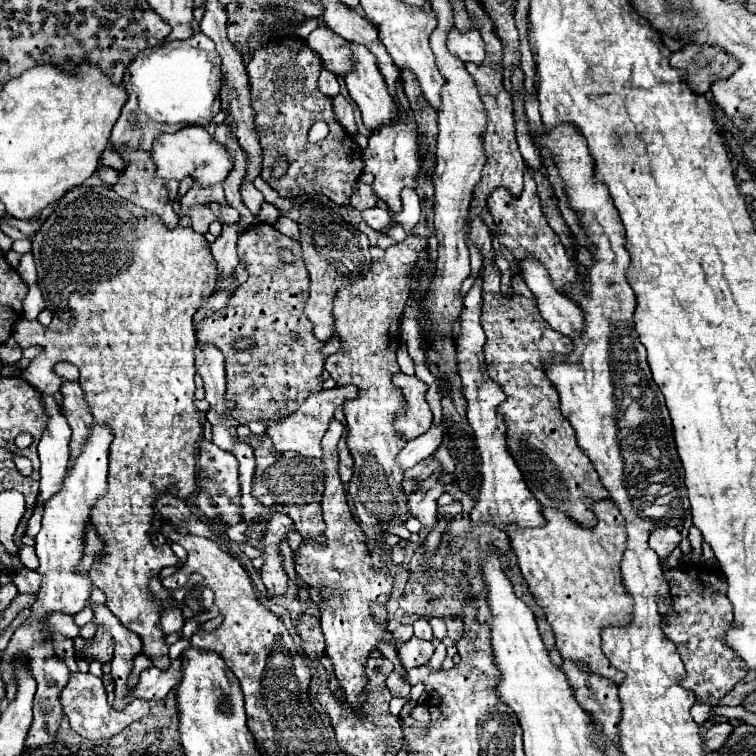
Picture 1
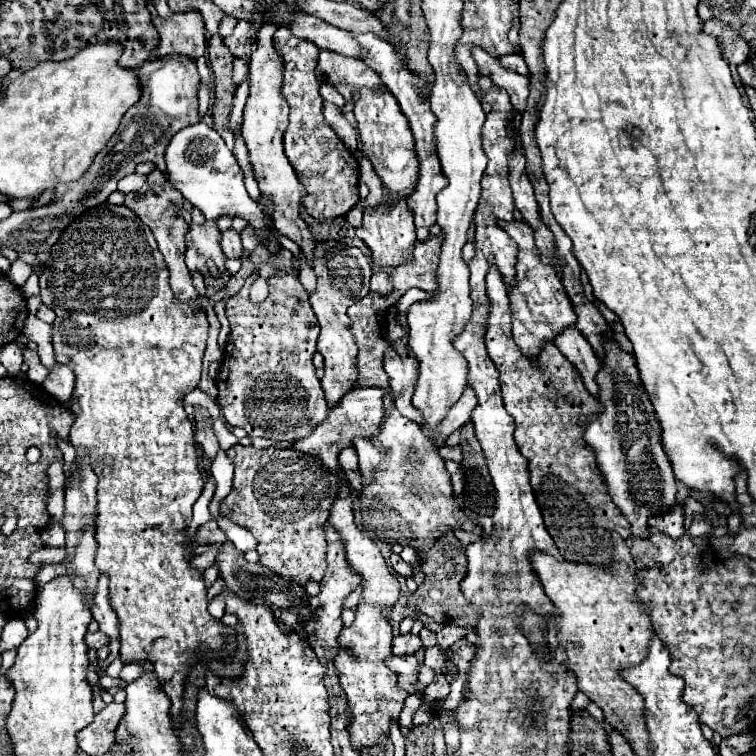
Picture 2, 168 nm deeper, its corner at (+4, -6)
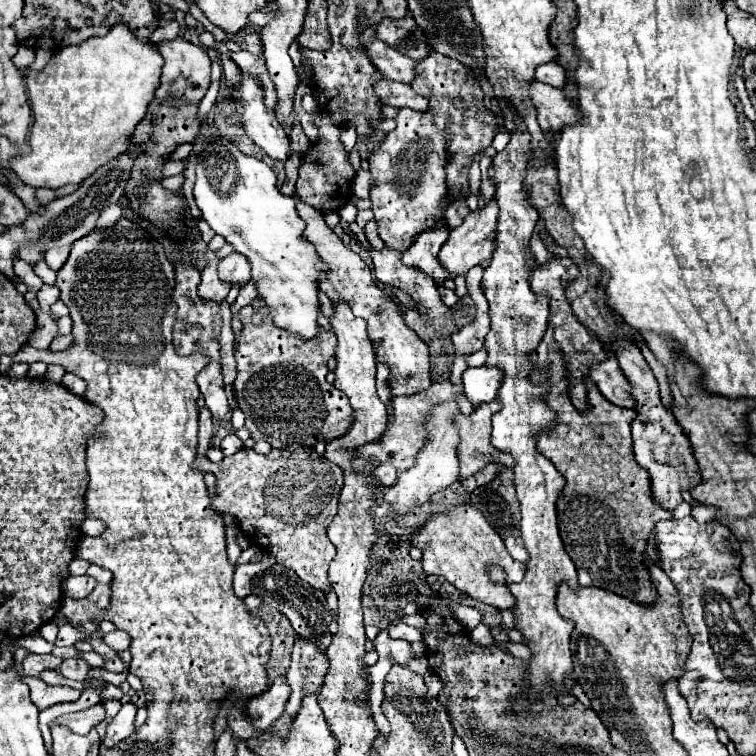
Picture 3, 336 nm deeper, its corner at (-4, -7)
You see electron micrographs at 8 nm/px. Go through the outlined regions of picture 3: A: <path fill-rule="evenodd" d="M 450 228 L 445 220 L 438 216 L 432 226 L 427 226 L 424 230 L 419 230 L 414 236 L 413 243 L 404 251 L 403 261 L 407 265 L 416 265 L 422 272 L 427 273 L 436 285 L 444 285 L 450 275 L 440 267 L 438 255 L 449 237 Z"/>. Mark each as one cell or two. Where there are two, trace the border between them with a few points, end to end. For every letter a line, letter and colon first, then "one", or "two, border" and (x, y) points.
A: one

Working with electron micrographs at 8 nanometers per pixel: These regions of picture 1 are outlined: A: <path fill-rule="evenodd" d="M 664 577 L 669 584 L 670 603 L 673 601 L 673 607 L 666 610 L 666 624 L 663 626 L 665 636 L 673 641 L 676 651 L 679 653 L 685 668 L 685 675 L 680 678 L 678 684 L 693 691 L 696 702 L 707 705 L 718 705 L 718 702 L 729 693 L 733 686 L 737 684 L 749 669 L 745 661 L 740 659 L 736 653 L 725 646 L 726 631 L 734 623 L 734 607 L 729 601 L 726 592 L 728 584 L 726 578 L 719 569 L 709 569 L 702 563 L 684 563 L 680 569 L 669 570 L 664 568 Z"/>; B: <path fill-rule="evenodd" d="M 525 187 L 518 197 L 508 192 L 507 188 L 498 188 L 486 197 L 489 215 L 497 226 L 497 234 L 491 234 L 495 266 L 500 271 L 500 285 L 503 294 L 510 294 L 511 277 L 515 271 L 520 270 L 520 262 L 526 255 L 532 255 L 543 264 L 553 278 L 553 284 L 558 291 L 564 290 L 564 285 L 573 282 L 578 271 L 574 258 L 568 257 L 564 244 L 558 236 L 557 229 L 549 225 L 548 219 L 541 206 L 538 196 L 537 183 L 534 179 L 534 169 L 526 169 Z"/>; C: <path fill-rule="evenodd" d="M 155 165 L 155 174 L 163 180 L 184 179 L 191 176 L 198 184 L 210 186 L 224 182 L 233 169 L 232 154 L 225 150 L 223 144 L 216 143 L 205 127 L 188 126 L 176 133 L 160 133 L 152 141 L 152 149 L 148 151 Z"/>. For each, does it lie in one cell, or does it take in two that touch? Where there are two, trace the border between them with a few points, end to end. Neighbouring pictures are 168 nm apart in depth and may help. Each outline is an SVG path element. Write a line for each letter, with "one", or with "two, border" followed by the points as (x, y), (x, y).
A: one
B: one
C: one

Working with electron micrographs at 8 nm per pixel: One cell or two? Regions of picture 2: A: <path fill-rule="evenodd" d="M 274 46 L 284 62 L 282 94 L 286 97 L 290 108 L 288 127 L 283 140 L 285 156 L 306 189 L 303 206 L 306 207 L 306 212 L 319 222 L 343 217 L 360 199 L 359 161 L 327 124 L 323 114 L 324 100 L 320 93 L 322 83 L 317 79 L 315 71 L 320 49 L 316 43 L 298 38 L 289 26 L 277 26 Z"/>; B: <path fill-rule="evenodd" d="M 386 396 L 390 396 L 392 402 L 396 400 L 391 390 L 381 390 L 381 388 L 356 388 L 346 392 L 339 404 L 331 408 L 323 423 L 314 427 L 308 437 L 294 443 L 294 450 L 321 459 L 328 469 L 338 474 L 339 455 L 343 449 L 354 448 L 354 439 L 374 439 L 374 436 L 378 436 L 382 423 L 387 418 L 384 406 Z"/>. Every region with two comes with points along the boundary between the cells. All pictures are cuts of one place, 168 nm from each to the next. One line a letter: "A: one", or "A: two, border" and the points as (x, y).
A: one
B: one

